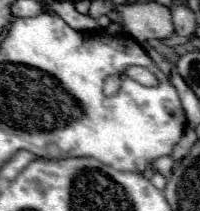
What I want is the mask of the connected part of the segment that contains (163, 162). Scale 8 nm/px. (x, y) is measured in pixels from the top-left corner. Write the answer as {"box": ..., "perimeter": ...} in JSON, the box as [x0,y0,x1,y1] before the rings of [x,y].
{"box":[151,157,173,177],"perimeter":[[[159,157],[159,159],[155,159],[155,161],[151,163],[151,169],[163,173],[165,177],[171,175],[171,167],[173,167],[173,157]]]}

